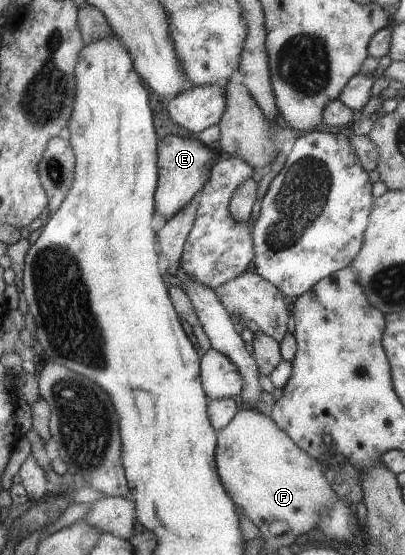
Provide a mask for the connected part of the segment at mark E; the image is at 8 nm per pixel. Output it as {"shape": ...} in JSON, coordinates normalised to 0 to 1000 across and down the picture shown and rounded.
{"shape":[[[410,243],[393,256],[393,333],[385,335],[385,378],[395,391],[417,395],[489,350],[514,324],[521,306],[519,272],[491,250]]]}

